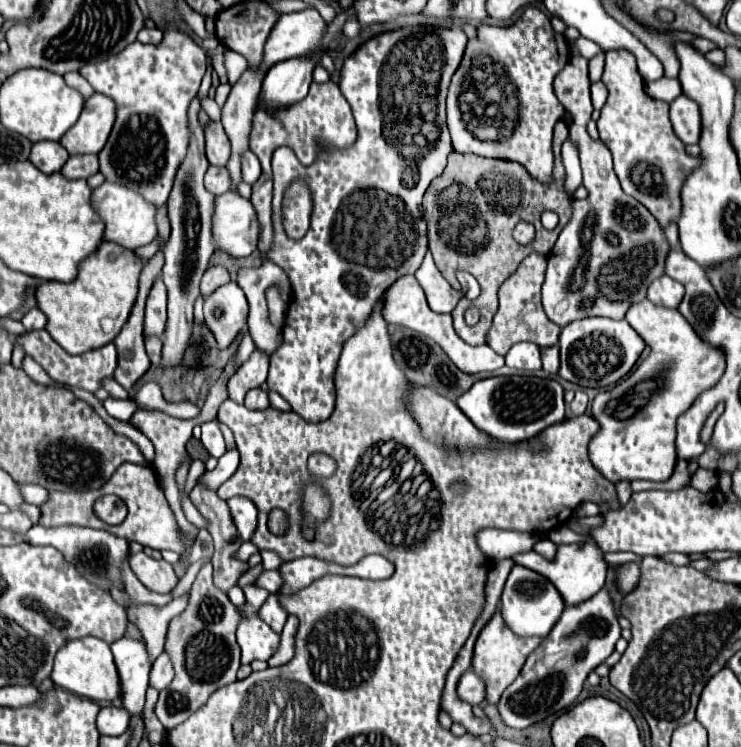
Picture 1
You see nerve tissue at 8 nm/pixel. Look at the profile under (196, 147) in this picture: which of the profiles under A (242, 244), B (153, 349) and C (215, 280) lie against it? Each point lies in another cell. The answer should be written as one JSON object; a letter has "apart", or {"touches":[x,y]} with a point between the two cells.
{"A":{"touches":[211,225]},"B":{"touches":[160,351]},"C":{"touches":[201,278]}}

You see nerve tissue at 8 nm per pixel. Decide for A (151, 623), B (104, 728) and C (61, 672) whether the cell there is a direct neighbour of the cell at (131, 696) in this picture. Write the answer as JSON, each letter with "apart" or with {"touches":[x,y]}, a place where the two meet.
{"A":{"touches":[146,651]},"B":{"touches":[126,709]},"C":{"touches":[116,671]}}

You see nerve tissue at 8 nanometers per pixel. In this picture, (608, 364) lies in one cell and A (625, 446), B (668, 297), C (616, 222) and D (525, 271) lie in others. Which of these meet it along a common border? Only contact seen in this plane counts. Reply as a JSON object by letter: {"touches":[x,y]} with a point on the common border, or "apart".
{"A":{"touches":[636,332]},"B":"apart","C":{"touches":[593,316]},"D":{"touches":[558,336]}}

